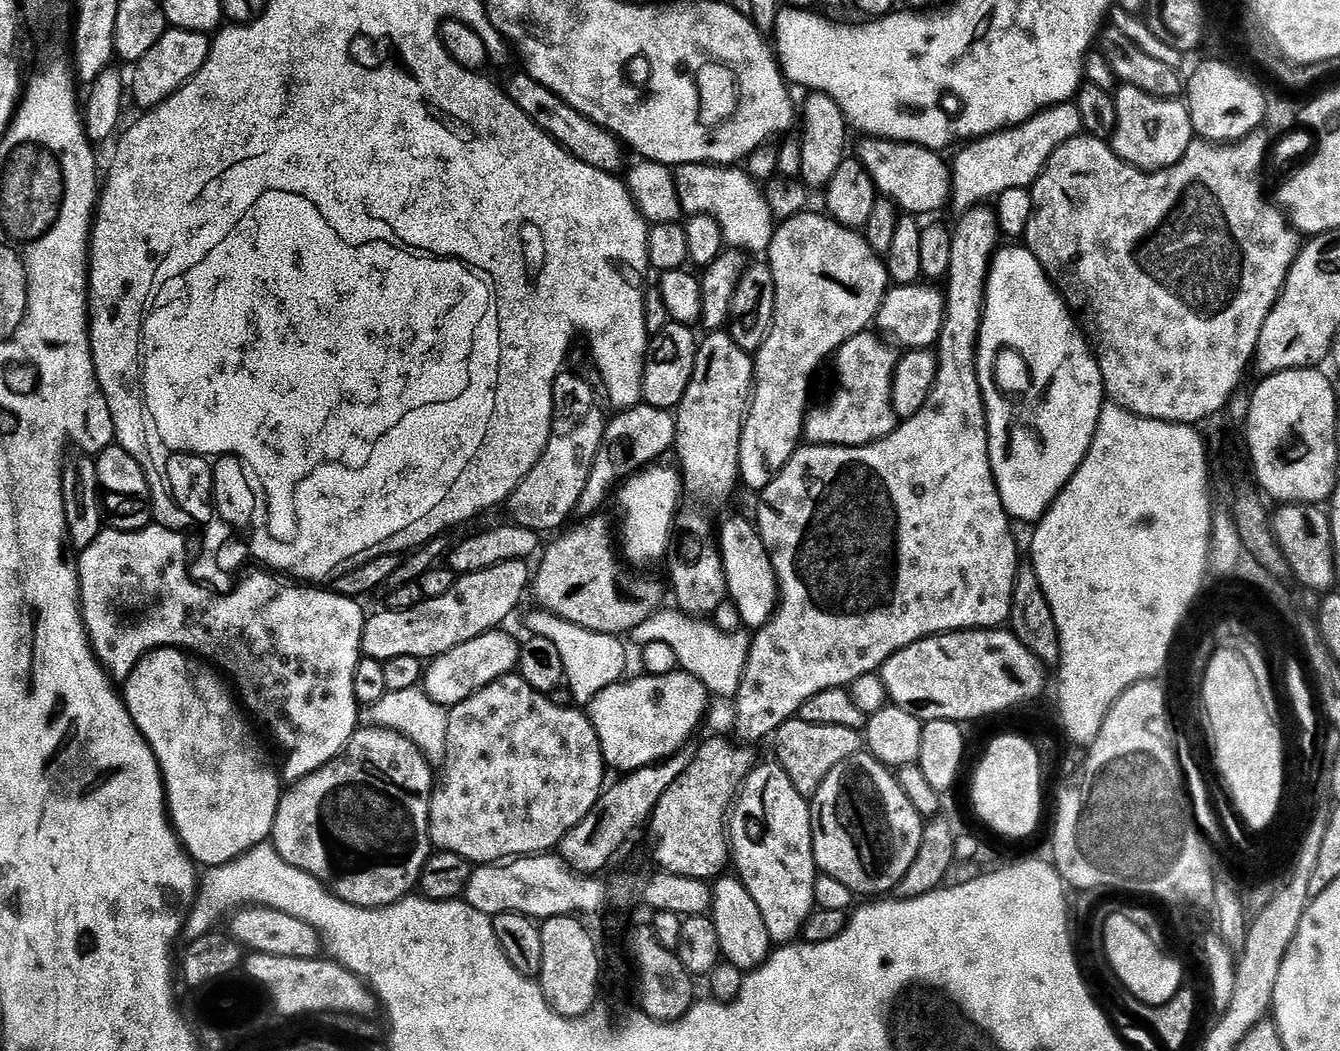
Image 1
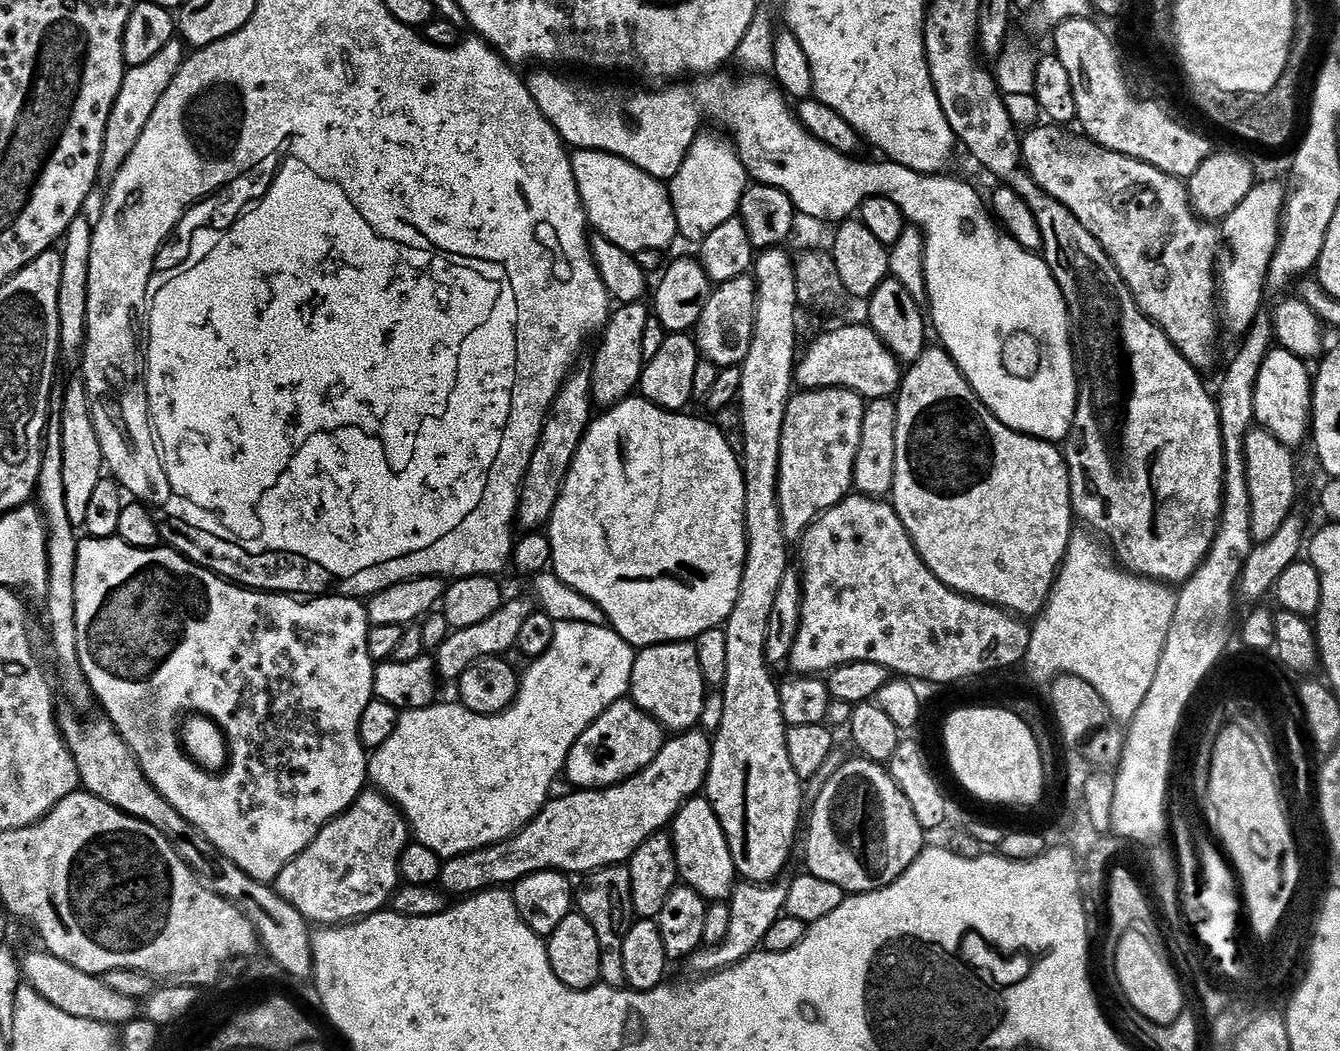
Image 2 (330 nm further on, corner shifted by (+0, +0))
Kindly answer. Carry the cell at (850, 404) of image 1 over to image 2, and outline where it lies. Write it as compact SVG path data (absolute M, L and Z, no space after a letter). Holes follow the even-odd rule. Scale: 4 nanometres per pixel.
M809 388L800 390L788 401L786 418L782 422L778 498L784 523L784 536L789 542L799 541L804 532L820 515L830 510L853 491L854 458L862 442L862 418L866 401L863 396L845 388Z

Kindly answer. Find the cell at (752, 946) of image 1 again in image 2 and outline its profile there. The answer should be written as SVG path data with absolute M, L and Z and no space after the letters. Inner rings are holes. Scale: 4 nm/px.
M693 798L685 802L672 820L670 835L679 879L709 902L731 901L732 889L738 883L738 873L712 803L706 798Z

